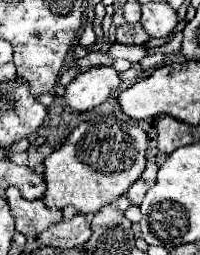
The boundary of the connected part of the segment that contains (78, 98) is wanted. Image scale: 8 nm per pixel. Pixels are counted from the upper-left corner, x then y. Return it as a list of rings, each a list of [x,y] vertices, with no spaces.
[[[93,67],[67,85],[65,99],[75,111],[89,111],[101,105],[119,85],[121,77],[115,67]]]

